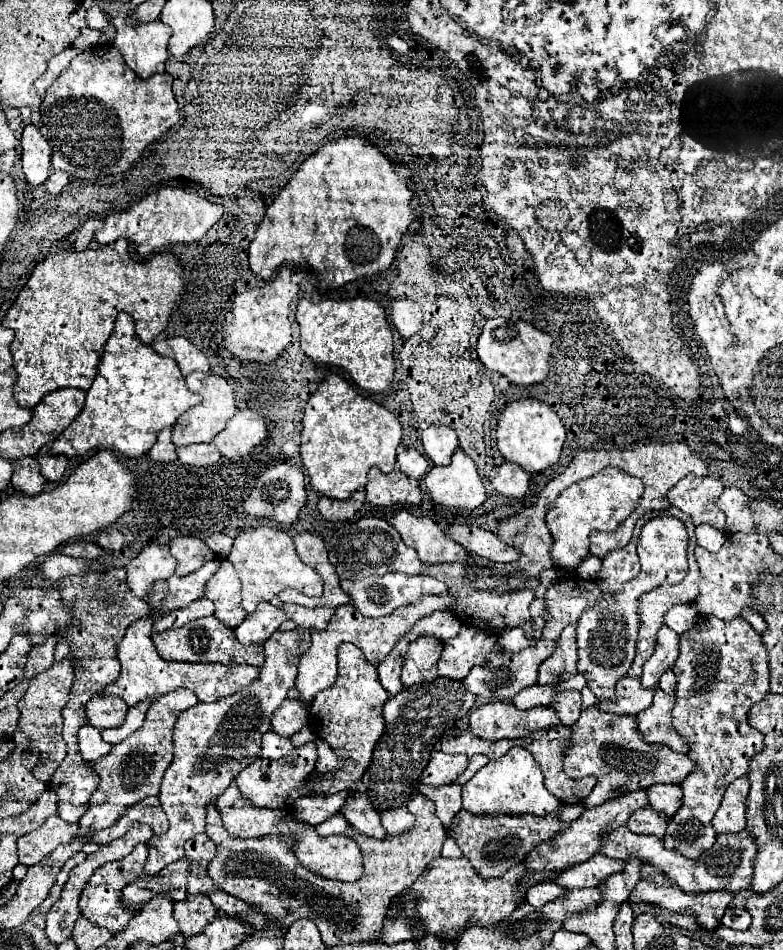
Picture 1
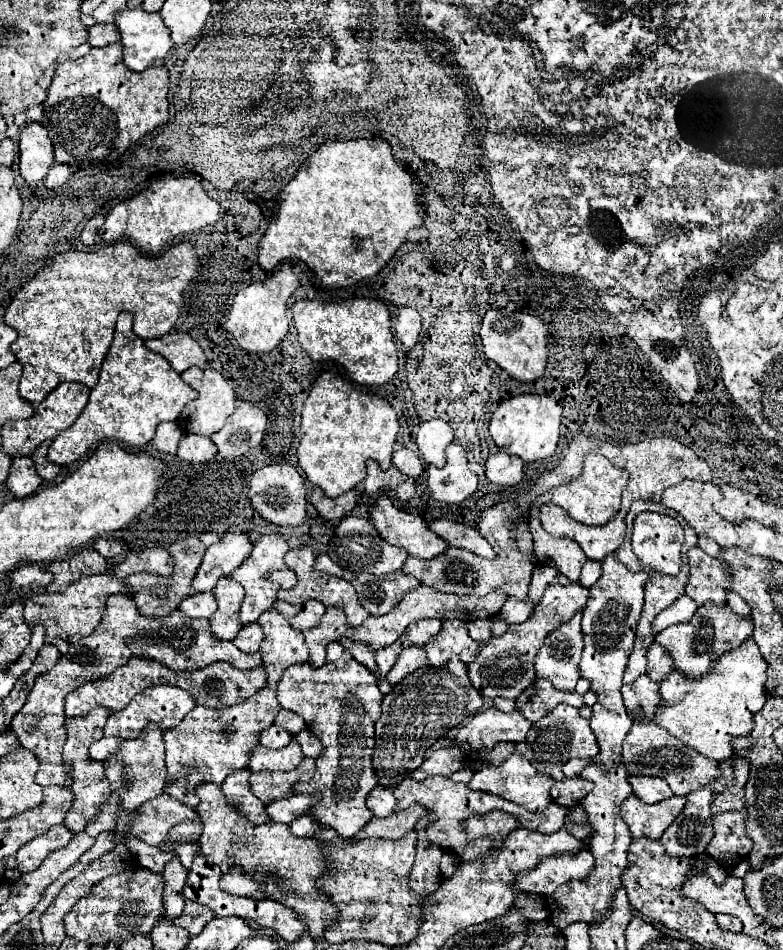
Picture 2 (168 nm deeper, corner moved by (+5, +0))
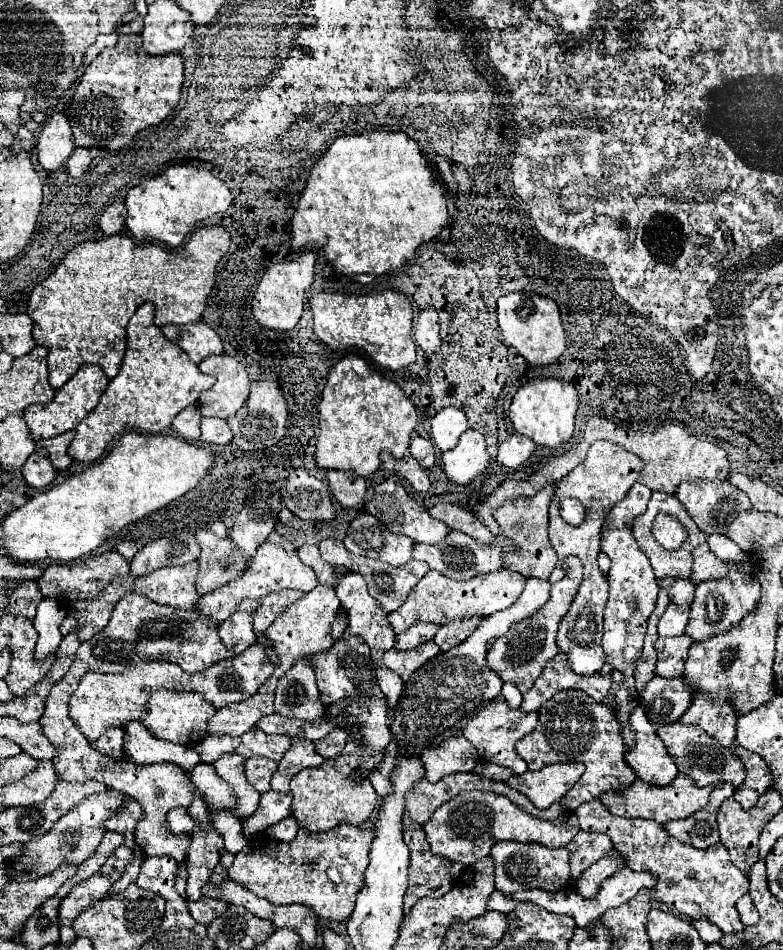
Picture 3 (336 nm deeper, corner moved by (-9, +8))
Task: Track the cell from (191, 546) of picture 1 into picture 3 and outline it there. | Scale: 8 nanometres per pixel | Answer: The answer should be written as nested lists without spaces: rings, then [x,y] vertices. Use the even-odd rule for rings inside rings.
[[[198,530],[196,540],[202,550],[196,576],[198,594],[210,594],[220,586],[236,580],[238,574],[248,566],[248,558],[242,556],[242,552],[228,538],[218,538],[210,530]]]

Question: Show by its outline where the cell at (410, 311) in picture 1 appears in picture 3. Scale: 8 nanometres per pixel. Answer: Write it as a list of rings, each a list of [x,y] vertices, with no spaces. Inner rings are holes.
[[[424,308],[420,310],[418,318],[416,318],[416,342],[418,346],[426,352],[426,354],[432,354],[436,350],[440,350],[440,336],[438,336],[438,314],[434,308]]]

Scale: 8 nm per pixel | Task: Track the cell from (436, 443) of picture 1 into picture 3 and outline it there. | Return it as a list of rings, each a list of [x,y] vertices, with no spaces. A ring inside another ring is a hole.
[[[444,408],[432,418],[432,442],[442,450],[456,448],[458,438],[468,430],[468,420],[460,408]]]

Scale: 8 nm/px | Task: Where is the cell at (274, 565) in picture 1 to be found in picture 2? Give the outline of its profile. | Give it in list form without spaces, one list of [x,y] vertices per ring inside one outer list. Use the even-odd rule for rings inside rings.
[[[266,534],[266,536],[262,536],[262,538],[254,544],[250,556],[230,574],[230,576],[232,576],[236,582],[240,582],[240,584],[244,586],[244,590],[246,590],[246,596],[244,596],[244,602],[242,602],[242,608],[240,608],[240,620],[242,620],[244,626],[246,626],[246,624],[254,624],[254,622],[258,620],[258,616],[260,616],[262,612],[270,610],[272,604],[276,602],[276,592],[278,592],[278,588],[268,580],[268,572],[284,570],[284,568],[286,568],[282,558],[284,558],[284,554],[286,554],[288,550],[290,550],[290,548],[288,548],[284,536],[280,536],[280,534]]]

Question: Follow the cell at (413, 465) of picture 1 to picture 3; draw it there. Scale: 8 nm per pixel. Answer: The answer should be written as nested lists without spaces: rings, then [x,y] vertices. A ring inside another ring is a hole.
[[[414,436],[410,442],[410,454],[418,460],[418,464],[422,464],[422,468],[432,468],[432,464],[434,464],[432,440],[422,438],[422,436]]]

